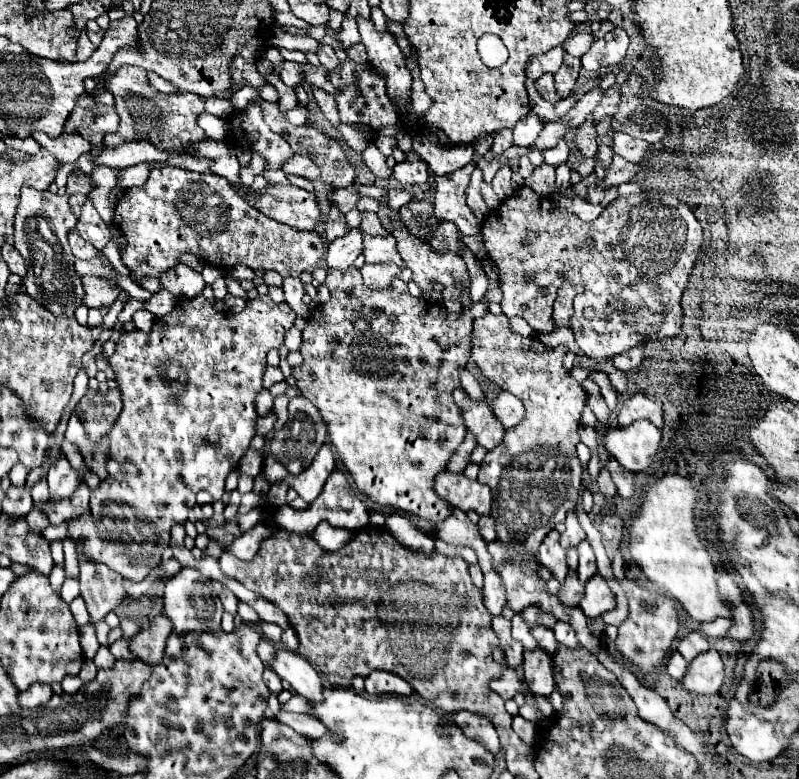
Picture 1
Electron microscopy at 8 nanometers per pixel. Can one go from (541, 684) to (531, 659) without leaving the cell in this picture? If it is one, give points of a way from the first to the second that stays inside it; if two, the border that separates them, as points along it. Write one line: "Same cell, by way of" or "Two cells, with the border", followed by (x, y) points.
Same cell, by way of (537, 672)

